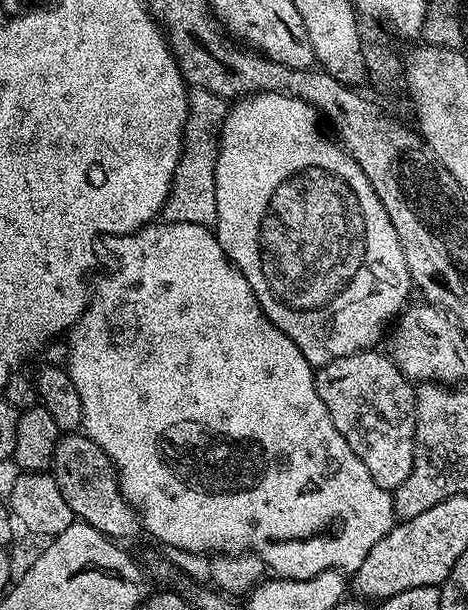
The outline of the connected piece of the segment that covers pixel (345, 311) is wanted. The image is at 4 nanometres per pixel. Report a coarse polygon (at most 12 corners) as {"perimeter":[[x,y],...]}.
{"perimeter":[[301,96],[229,105],[216,235],[315,366],[373,349],[408,262]]}

